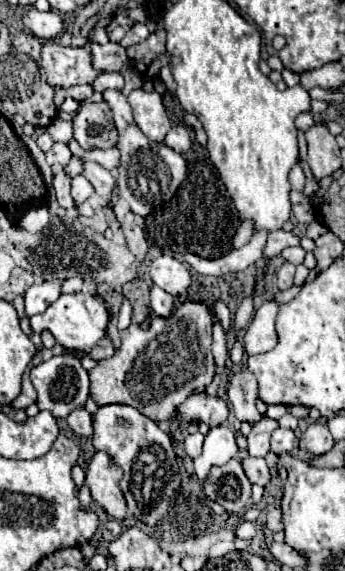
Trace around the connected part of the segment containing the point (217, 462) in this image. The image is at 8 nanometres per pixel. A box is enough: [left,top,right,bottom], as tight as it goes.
[195,426,239,484]

